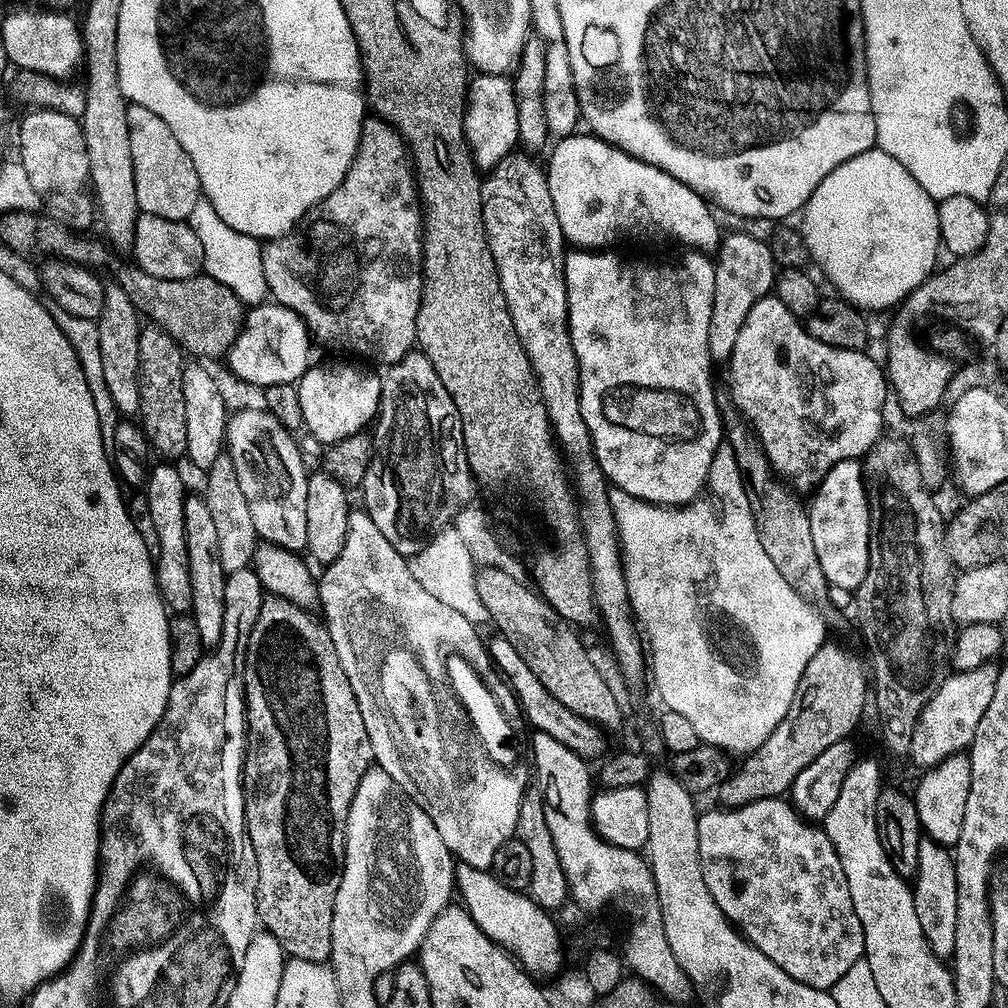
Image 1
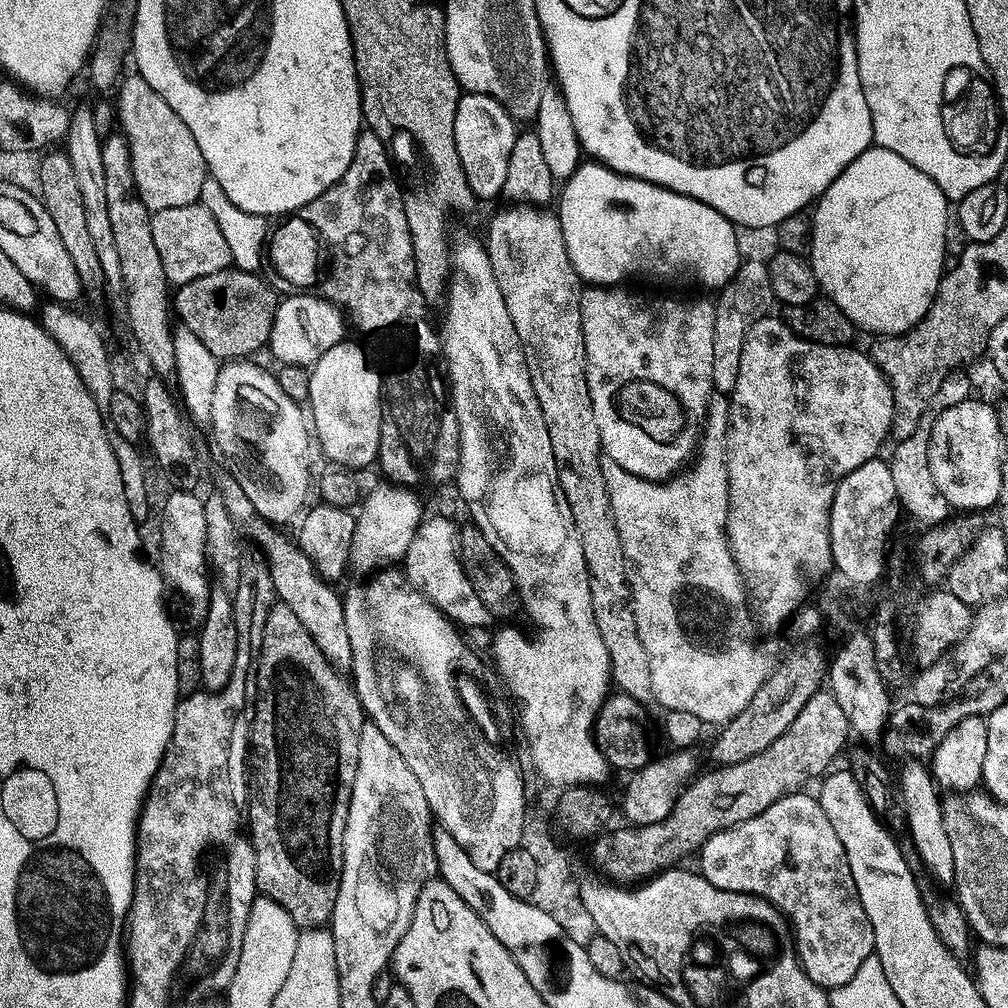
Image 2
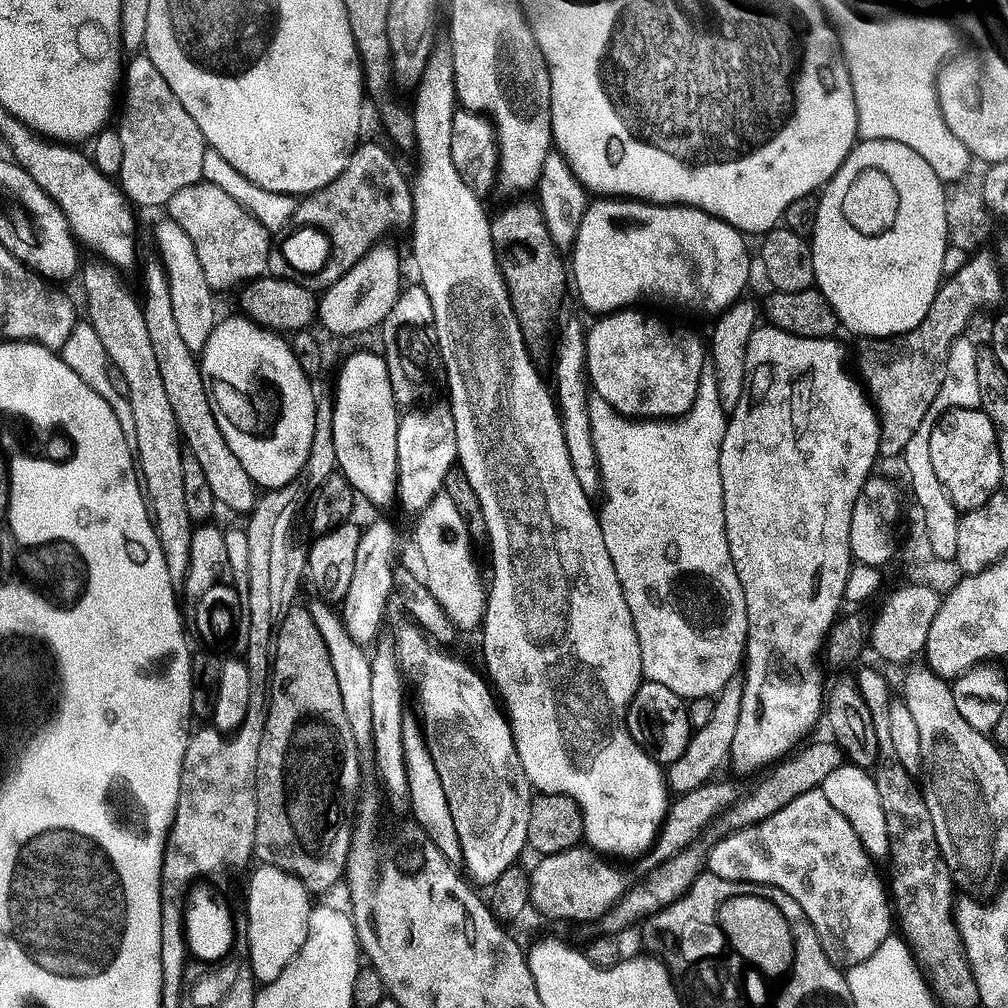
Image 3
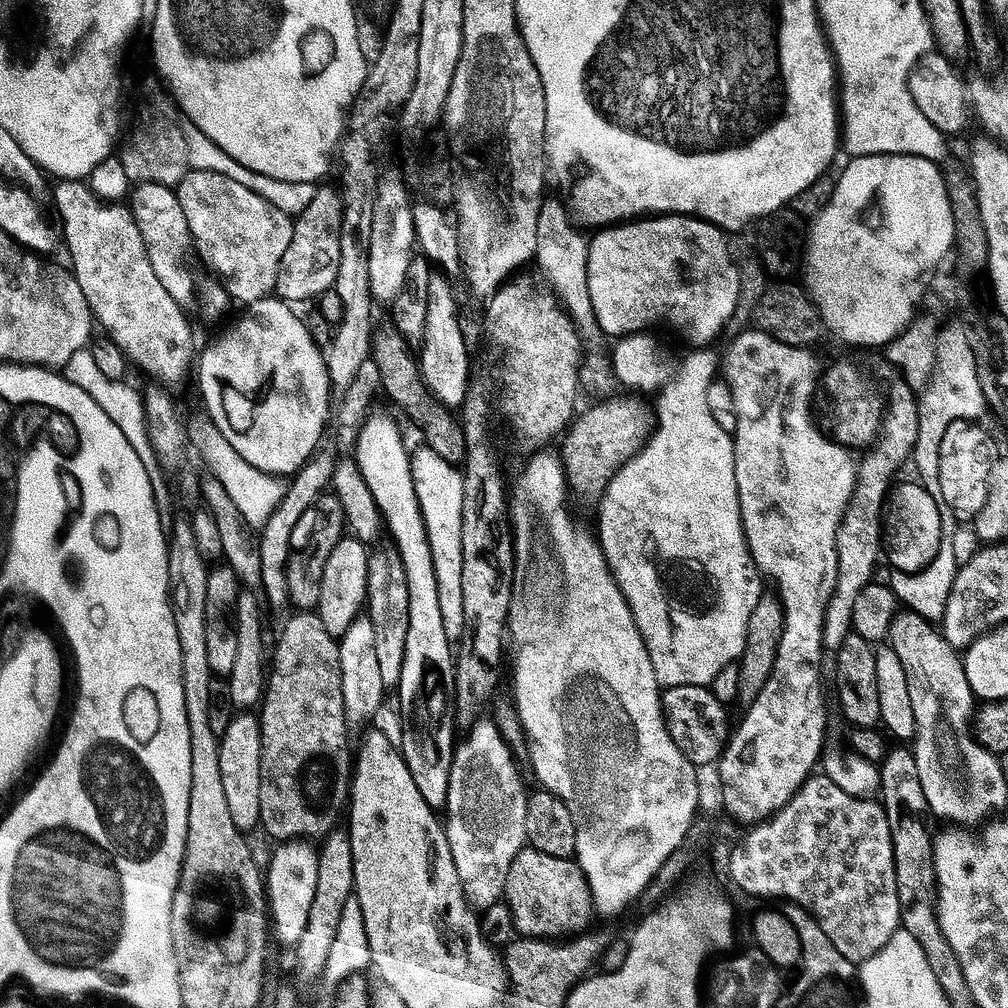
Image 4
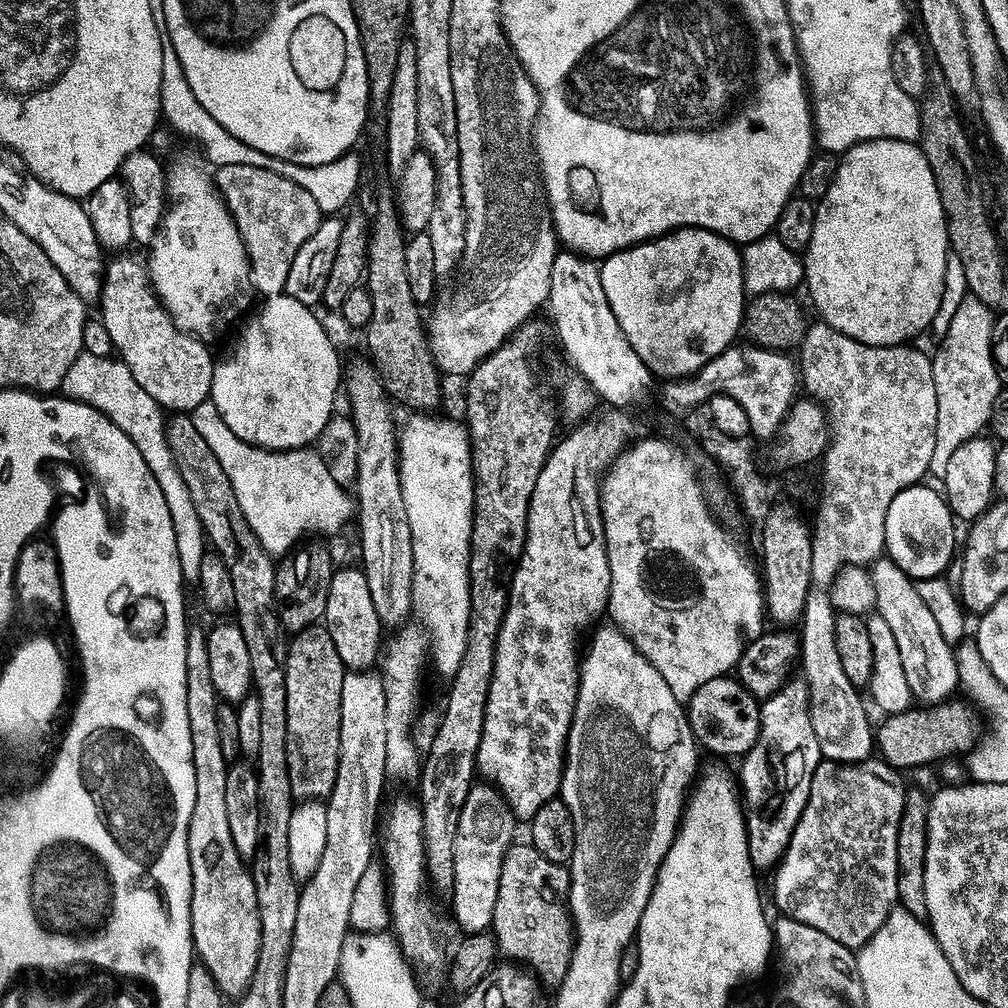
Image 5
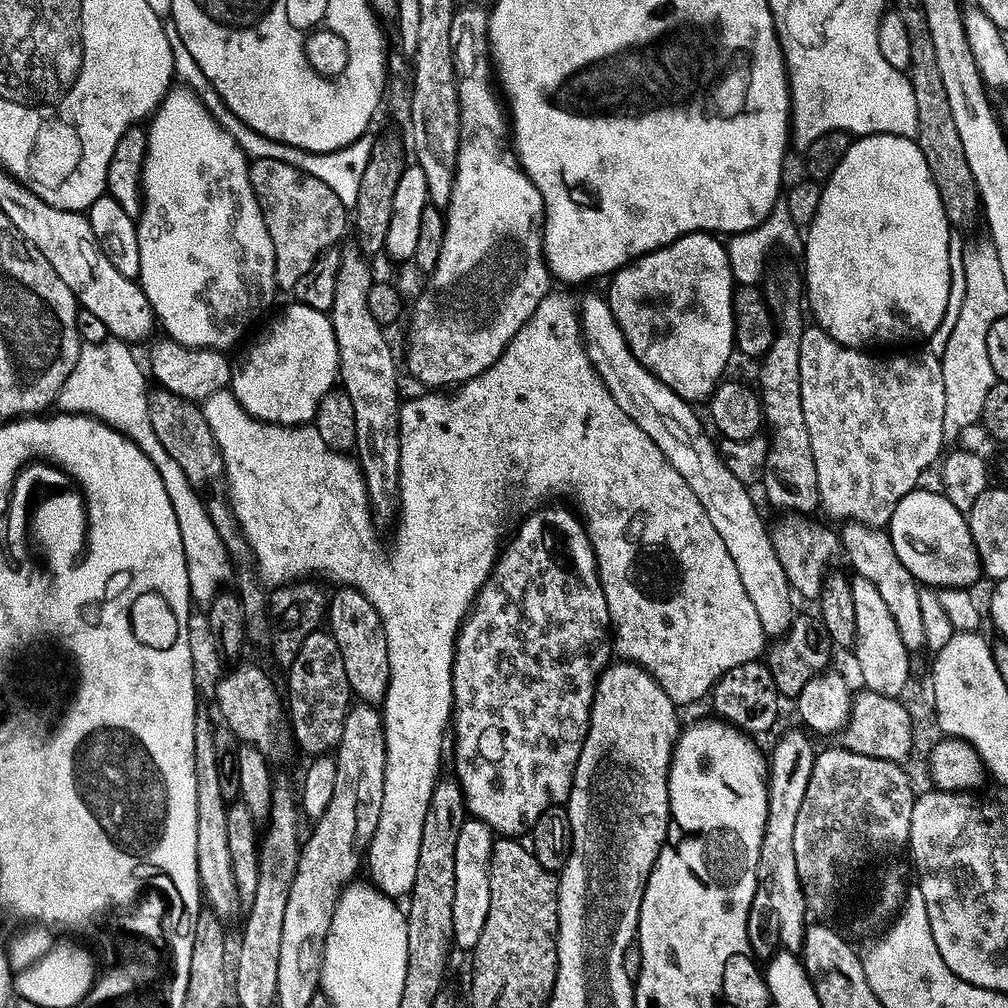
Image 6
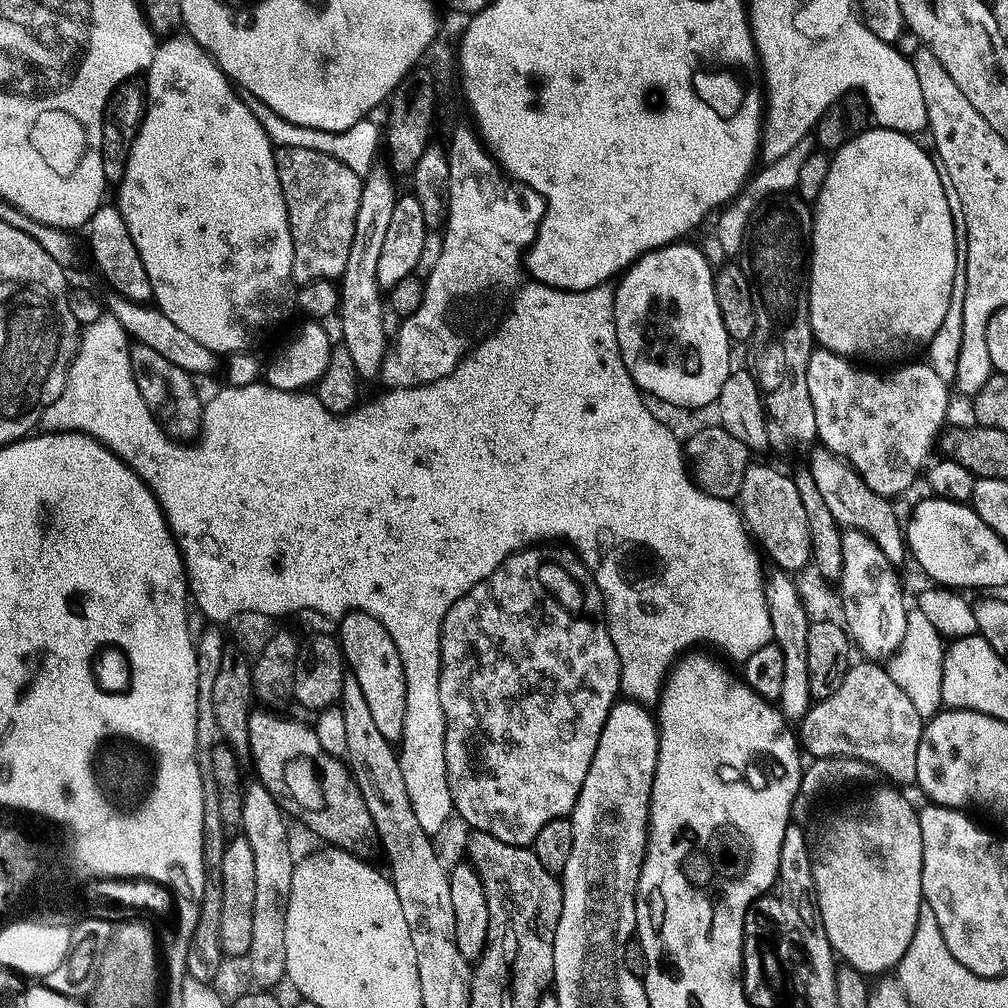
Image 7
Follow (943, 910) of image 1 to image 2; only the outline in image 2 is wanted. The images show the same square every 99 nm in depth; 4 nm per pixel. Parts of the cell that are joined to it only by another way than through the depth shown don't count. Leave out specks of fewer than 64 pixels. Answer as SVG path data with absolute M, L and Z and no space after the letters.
M925 767L907 768L900 774L898 788L902 793L902 803L906 809L906 824L909 831L912 830L912 840L916 843L916 852L928 867L929 874L938 883L952 886L955 882L954 851L946 834L941 789L937 787L933 773Z

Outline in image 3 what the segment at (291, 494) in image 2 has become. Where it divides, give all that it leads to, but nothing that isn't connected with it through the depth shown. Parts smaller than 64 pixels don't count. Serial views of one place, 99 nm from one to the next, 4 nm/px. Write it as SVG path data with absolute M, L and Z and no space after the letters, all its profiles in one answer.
M236 314L230 320L221 319L210 342L204 347L202 361L205 386L212 400L214 418L243 469L260 490L288 490L296 479L305 475L316 433L317 393L312 393L313 381L303 372L291 343L283 335L261 328L255 321Z

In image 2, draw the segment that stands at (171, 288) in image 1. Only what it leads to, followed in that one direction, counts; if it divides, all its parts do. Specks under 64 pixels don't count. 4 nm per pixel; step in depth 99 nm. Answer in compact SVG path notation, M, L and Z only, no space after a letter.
M229 268L218 274L207 275L206 278L183 284L177 289L172 300L175 315L179 319L182 318L181 323L196 337L201 338L206 348L221 362L238 362L269 347L279 303L279 293L261 275L237 268Z

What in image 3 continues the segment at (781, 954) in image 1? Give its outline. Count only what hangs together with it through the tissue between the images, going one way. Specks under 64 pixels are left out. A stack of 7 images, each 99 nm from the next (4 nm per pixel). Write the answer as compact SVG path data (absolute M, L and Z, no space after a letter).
M822 788L790 802L774 818L723 838L707 853L707 871L728 882L764 884L785 891L806 912L833 964L866 962L893 935L894 908L888 905L888 892L872 865L873 857L854 834L854 826L830 806Z

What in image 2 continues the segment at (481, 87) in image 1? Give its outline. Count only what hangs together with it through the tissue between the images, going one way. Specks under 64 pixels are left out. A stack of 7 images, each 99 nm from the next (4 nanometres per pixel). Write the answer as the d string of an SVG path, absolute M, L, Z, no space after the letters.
M461 95L455 119L455 145L472 193L479 201L494 200L504 193L513 154L519 136L518 126L505 107L488 95Z

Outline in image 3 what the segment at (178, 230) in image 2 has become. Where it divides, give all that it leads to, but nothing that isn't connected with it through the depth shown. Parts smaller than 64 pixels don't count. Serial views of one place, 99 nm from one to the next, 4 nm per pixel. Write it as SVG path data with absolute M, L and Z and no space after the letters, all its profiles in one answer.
M201 182L182 190L182 194L176 194L167 204L166 212L174 223L182 226L190 236L190 242L194 242L198 262L202 264L206 282L213 293L239 289L269 271L269 229L261 227L242 205L230 198L230 194L218 190L218 186Z

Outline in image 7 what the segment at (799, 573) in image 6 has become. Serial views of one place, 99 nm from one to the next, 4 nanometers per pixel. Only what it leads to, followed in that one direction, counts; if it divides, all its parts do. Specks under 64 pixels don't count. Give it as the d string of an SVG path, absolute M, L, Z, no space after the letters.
M751 465L743 480L738 506L749 533L777 569L786 574L797 574L811 565L809 519L793 477L783 477L766 466Z

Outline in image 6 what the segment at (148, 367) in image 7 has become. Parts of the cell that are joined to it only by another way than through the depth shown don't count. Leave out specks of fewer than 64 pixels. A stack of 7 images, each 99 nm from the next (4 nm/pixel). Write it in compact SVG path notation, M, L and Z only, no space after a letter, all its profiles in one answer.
M157 387L148 398L148 413L150 414L150 426L162 442L162 450L182 466L182 474L197 490L203 490L211 486L215 480L223 481L224 455L220 453L218 442L214 438L214 430L210 430L210 422L206 422L204 409L199 403L192 403L178 394L168 392L163 387Z

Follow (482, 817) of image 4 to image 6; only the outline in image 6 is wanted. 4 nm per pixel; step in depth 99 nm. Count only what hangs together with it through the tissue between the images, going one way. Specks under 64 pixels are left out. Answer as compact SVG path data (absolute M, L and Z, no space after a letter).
M469 818L464 821L458 834L458 850L454 862L457 877L454 881L454 934L455 947L471 953L482 938L482 930L486 930L486 918L490 918L490 870L492 855L497 837L490 826L482 821Z

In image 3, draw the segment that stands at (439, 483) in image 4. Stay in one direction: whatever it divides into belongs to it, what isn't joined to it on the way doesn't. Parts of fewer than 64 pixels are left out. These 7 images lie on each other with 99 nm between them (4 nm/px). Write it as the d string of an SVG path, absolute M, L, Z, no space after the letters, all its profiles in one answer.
M439 494L419 517L420 532L416 540L420 543L420 556L424 559L424 572L429 576L430 587L434 598L445 608L456 628L479 629L484 622L486 611L486 590L481 582L472 579L476 568L472 565L472 547L474 541L468 531L468 522L462 518L454 498Z

